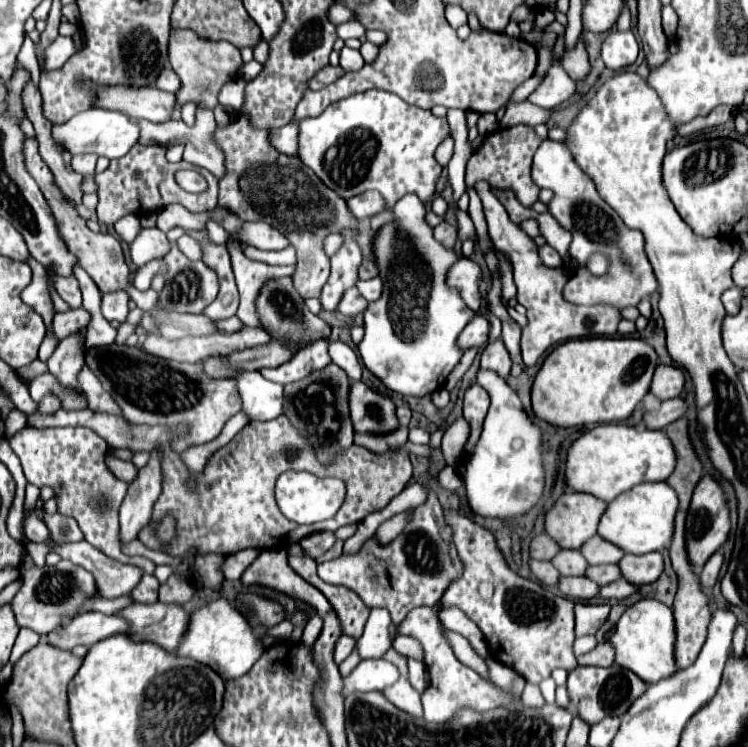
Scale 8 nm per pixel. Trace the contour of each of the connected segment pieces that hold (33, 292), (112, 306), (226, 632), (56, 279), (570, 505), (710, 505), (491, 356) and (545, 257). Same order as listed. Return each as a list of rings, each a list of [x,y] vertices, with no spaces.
[[[33,257],[27,261],[31,270],[32,278],[35,274],[35,278],[31,279],[31,284],[21,292],[21,298],[27,306],[31,306],[39,316],[43,316],[45,324],[49,326],[51,324],[51,318],[55,314],[55,308],[53,308],[53,300],[51,300],[51,294],[49,294],[49,284],[47,284],[47,270],[41,266]]]
[[[117,290],[117,292],[107,292],[103,294],[101,298],[101,312],[103,316],[113,322],[113,320],[119,320],[119,322],[125,322],[127,318],[127,302],[129,302],[129,294],[125,290]]]
[[[219,598],[189,616],[189,628],[181,638],[181,644],[177,646],[175,654],[193,658],[201,664],[209,664],[223,680],[233,680],[247,674],[261,656],[261,652],[263,644],[251,632],[247,620],[235,610],[233,604],[229,604],[225,598]]]
[[[53,274],[51,282],[57,290],[57,294],[71,306],[71,308],[79,308],[81,306],[81,290],[79,290],[79,282],[73,276],[59,276]]]
[[[565,490],[545,514],[545,532],[561,548],[579,548],[597,534],[601,512],[607,504],[595,496]]]
[[[703,476],[699,484],[695,486],[689,512],[687,512],[687,520],[685,520],[685,548],[687,548],[689,564],[693,564],[695,574],[701,572],[709,556],[727,540],[729,528],[731,528],[731,522],[729,522],[729,510],[723,498],[723,490],[711,476]]]
[[[495,340],[485,346],[485,350],[481,352],[481,368],[497,372],[501,378],[509,376],[511,358],[509,358],[509,352],[507,352],[503,340]]]
[[[545,244],[543,248],[539,248],[539,256],[541,256],[541,260],[543,260],[543,264],[545,264],[545,266],[557,268],[557,266],[561,266],[561,264],[563,264],[563,260],[561,260],[559,252],[557,252],[555,248],[551,248],[549,244]]]

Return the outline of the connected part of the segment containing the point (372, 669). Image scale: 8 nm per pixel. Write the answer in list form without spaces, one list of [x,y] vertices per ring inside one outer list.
[[[379,658],[379,660],[363,660],[351,676],[347,676],[343,694],[351,692],[371,692],[371,690],[383,690],[385,686],[391,686],[399,680],[399,670],[395,664]]]

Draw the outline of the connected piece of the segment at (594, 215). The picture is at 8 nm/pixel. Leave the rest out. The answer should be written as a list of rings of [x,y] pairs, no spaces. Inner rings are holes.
[[[543,140],[539,150],[533,158],[533,182],[539,188],[549,188],[555,192],[553,200],[549,202],[549,212],[557,222],[565,222],[571,228],[571,258],[581,264],[581,270],[573,274],[567,282],[563,294],[565,300],[573,304],[617,304],[617,308],[637,306],[637,302],[645,296],[651,296],[657,288],[653,268],[645,254],[645,240],[639,230],[631,230],[623,224],[619,214],[601,200],[595,182],[579,168],[569,148],[563,142]],[[601,252],[609,258],[609,268],[603,276],[593,276],[585,270],[585,264],[591,254]]]

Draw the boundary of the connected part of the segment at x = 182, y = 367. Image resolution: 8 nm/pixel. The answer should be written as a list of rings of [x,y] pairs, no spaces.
[[[125,344],[93,348],[87,352],[85,362],[131,424],[189,424],[191,432],[173,440],[173,448],[177,448],[177,452],[191,444],[205,444],[215,440],[221,434],[225,422],[241,412],[241,398],[235,380],[205,376],[199,362],[185,364],[175,360],[161,360],[157,356],[139,352],[137,346],[127,348]]]

